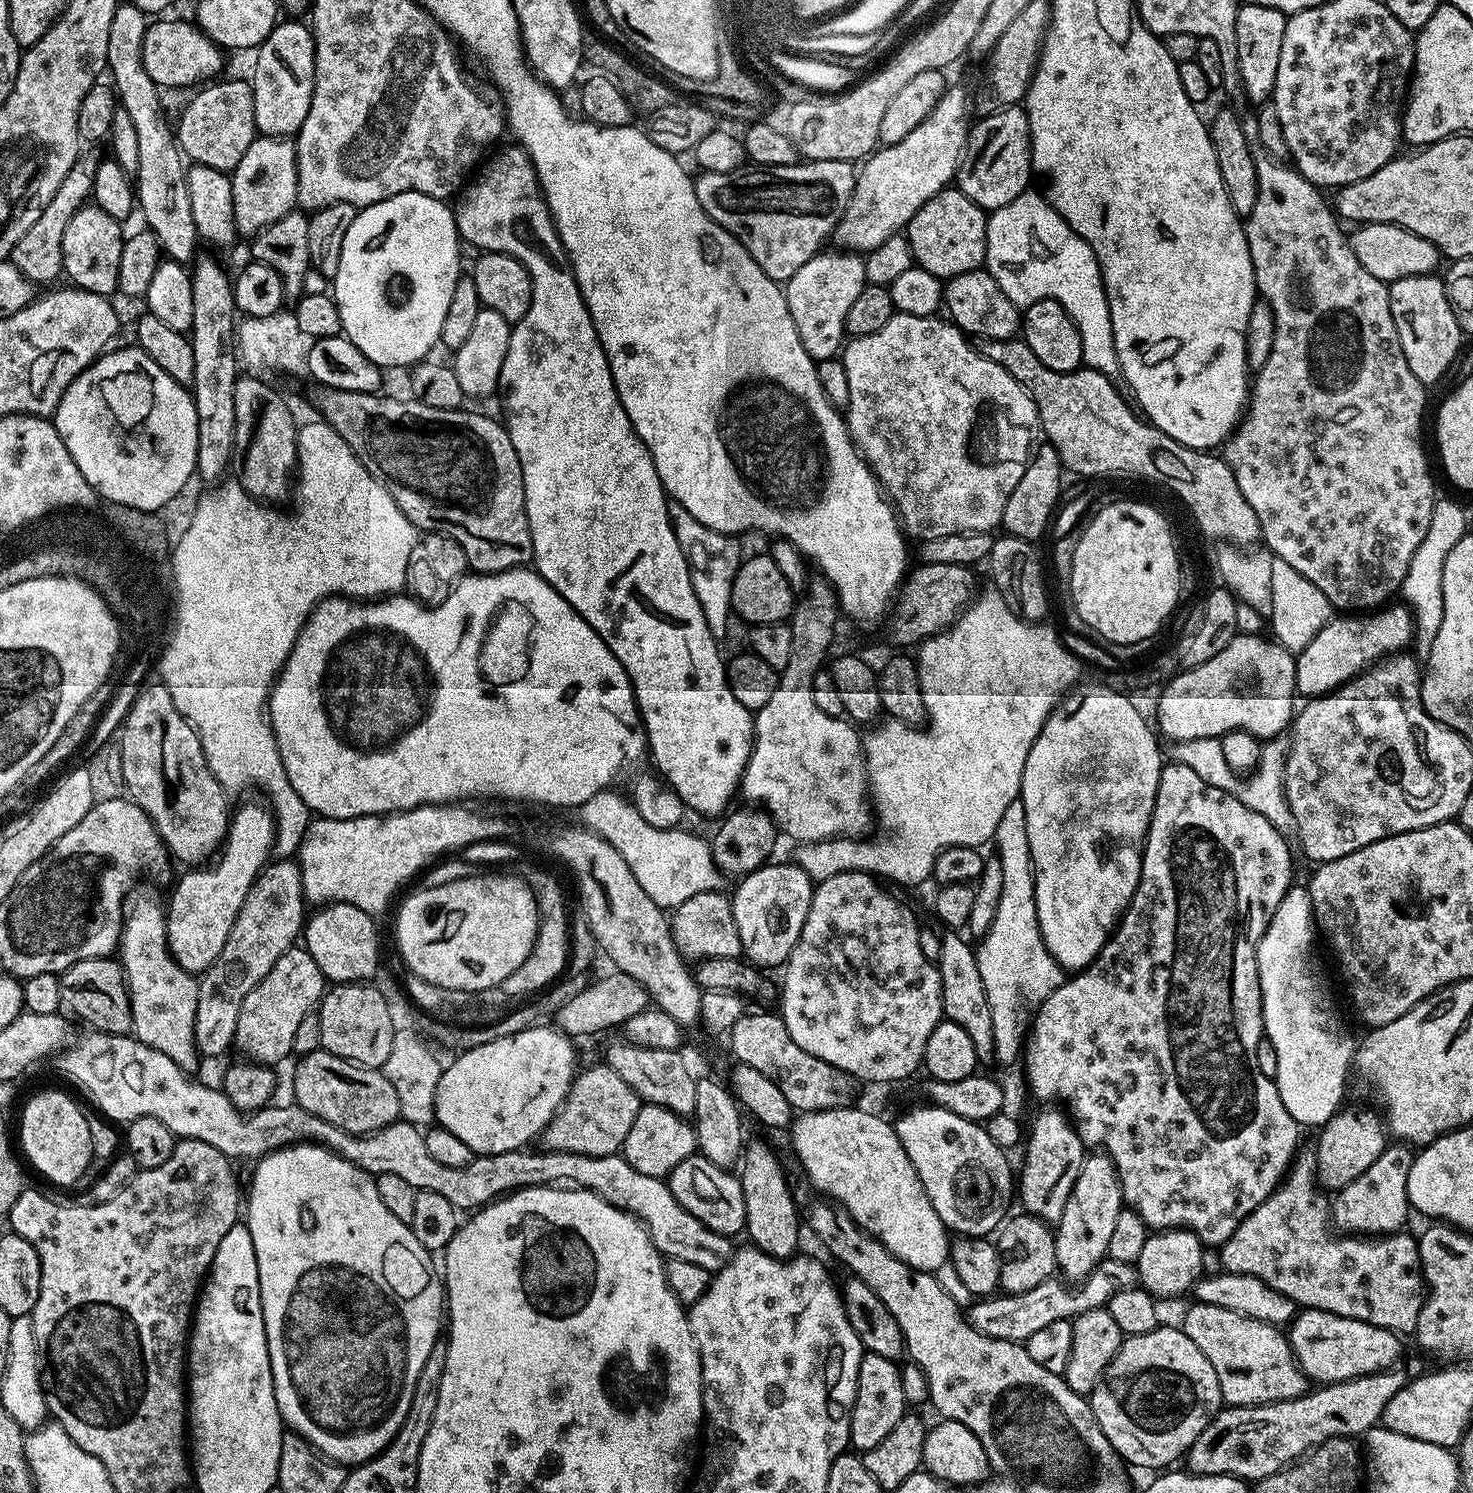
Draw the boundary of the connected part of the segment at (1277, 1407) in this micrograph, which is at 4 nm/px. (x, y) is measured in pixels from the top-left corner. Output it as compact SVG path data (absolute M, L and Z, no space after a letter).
M1389 1370L1386 1372L1375 1372L1369 1376L1359 1376L1353 1380L1343 1380L1340 1384L1325 1384L1323 1386L1313 1387L1304 1395L1294 1398L1293 1400L1276 1400L1272 1404L1253 1404L1251 1406L1228 1406L1217 1412L1215 1418L1206 1426L1206 1430L1202 1430L1202 1434L1198 1434L1198 1438L1188 1447L1186 1453L1187 1471L1193 1476L1230 1476L1233 1474L1245 1474L1244 1472L1260 1472L1256 1474L1267 1474L1270 1472L1281 1472L1290 1464L1295 1464L1301 1458L1307 1457L1313 1448L1317 1448L1319 1444L1324 1444L1328 1440L1334 1438L1360 1438L1363 1437L1370 1429L1377 1427L1384 1419L1384 1411L1386 1410L1386 1402L1390 1402L1390 1398L1394 1398L1394 1394L1398 1394L1398 1390L1402 1390L1402 1386L1406 1382L1406 1376L1400 1373L1400 1370Z

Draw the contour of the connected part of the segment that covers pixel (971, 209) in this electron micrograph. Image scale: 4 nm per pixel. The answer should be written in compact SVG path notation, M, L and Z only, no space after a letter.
M955 186L943 188L914 218L910 221L906 229L908 240L912 244L912 258L919 267L925 268L930 274L941 278L951 278L958 274L966 274L970 270L981 267L984 263L986 254L986 226L988 216L985 209L979 208L966 194L962 194L960 189Z

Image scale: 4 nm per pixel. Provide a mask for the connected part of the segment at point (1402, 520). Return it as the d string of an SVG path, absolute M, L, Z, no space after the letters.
M1255 115L1243 117L1242 130L1246 134L1246 142L1252 148L1254 171L1258 174L1258 199L1254 201L1254 210L1250 210L1246 217L1244 233L1250 246L1259 299L1265 300L1274 314L1274 346L1270 350L1270 358L1266 358L1266 366L1259 368L1251 381L1246 411L1236 425L1236 431L1224 441L1222 455L1234 474L1234 482L1238 482L1238 490L1242 490L1242 498L1246 498L1246 502L1250 502L1250 510L1258 514L1263 547L1275 559L1286 562L1286 566L1294 566L1294 570L1298 570L1302 578L1314 582L1314 586L1318 586L1318 590L1326 594L1333 609L1376 610L1387 605L1392 595L1395 597L1399 593L1410 566L1410 558L1414 558L1414 550L1418 550L1418 546L1422 546L1422 538L1426 538L1430 514L1438 499L1436 484L1428 469L1428 456L1420 441L1426 388L1418 382L1418 378L1414 378L1410 366L1406 366L1406 354L1402 354L1402 342L1398 342L1394 314L1390 314L1388 284L1374 278L1374 274L1367 272L1366 266L1362 266L1362 262L1354 258L1349 237L1346 232L1344 236L1343 230L1339 228L1341 225L1338 217L1325 193L1302 178L1302 174L1291 163L1271 156L1265 148L1260 147Z

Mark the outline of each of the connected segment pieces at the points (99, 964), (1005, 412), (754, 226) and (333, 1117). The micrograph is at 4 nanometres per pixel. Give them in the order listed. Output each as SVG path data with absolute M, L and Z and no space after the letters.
M99 956L74 962L65 972L59 973L60 1003L69 1008L80 1020L88 1023L89 1029L97 1032L109 1032L111 1036L126 1036L132 1031L132 1007L128 1005L128 984L124 980L124 969L115 959Z
M897 312L877 330L875 334L851 337L843 345L842 359L846 366L846 378L850 385L850 402L846 409L846 423L848 432L856 444L856 451L864 457L869 468L876 475L880 487L892 501L898 519L906 529L907 535L919 538L923 532L941 532L946 534L962 534L963 532L992 532L1001 527L1000 519L1006 510L1006 498L1014 494L1014 486L1018 486L1018 478L1026 470L1028 461L1034 452L1032 439L1038 436L1040 416L1028 391L1022 384L1013 378L1002 366L990 362L980 353L979 347L974 346L973 341L965 333L961 332L951 319L934 316L915 316L905 312Z
M804 160L790 166L752 166L726 174L700 172L695 181L702 210L706 210L706 214L710 214L710 218L714 218L714 222L721 224L731 236L738 238L738 242L742 242L750 258L762 266L768 277L786 282L827 245L824 244L827 240L829 243L852 197L856 174L857 169L851 160Z
M323 1050L303 1053L299 1060L292 1080L292 1092L296 1095L293 1097L295 1103L310 1110L310 1114L334 1122L334 1126L342 1126L342 1130L355 1136L377 1132L401 1119L395 1088L380 1070L351 1064Z

